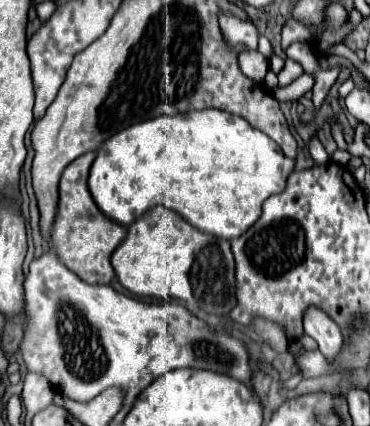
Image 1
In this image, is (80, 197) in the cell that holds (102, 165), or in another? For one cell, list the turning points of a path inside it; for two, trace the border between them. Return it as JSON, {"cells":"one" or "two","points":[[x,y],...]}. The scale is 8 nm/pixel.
{"cells":"two","points":[[95,152],[88,177],[90,193],[98,209],[108,219],[127,228]]}

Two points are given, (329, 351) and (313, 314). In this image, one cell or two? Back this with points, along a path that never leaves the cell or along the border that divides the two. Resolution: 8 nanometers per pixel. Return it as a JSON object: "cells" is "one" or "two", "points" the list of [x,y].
{"cells":"one","points":[[325,349],[322,335]]}

